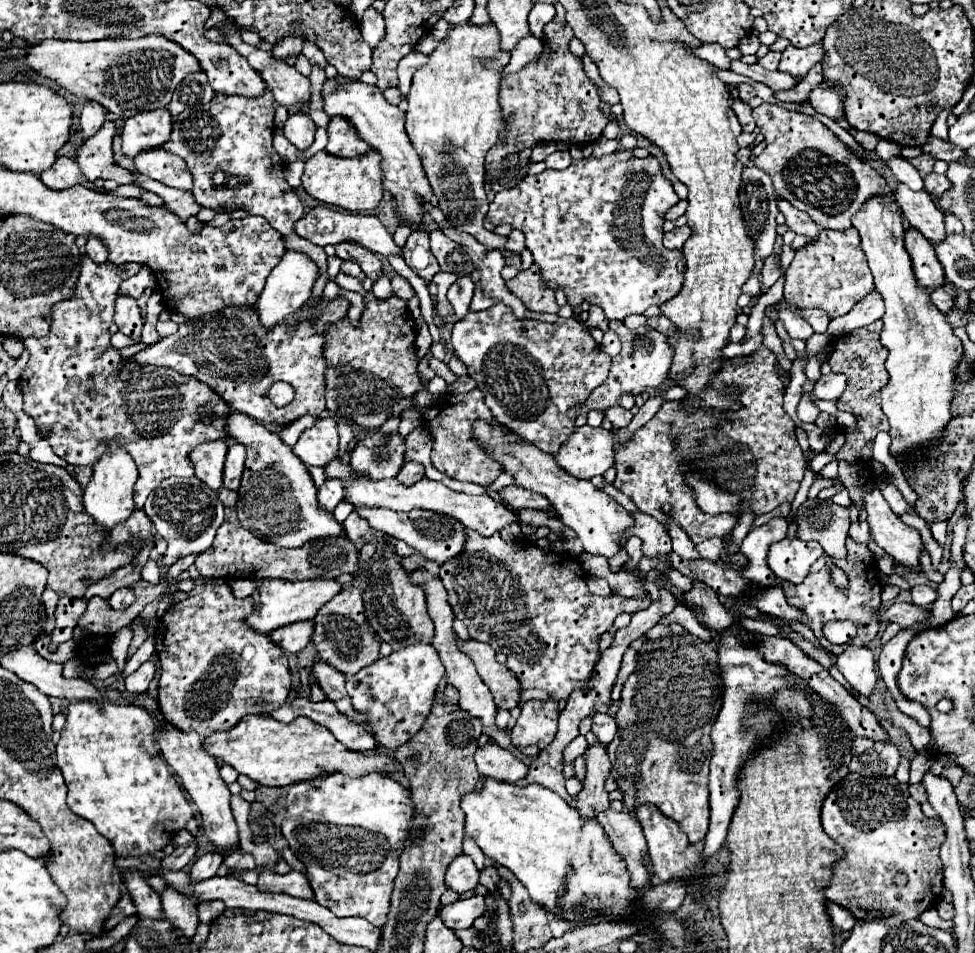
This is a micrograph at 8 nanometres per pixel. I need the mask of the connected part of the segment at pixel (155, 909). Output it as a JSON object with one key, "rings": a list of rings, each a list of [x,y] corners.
{"rings":[[[126,871],[124,883],[126,883],[130,897],[134,899],[134,905],[138,909],[140,917],[148,917],[148,919],[162,919],[164,917],[160,895],[148,885],[148,881],[144,879],[144,875],[140,871]]]}

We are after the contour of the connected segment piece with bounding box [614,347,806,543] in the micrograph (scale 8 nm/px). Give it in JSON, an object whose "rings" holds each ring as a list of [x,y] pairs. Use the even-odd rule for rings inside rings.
{"rings":[[[760,347],[748,363],[740,367],[724,365],[716,373],[710,389],[734,397],[740,403],[738,409],[686,409],[686,405],[700,401],[696,395],[680,401],[664,401],[644,427],[614,449],[614,467],[618,471],[614,487],[626,493],[642,513],[652,515],[660,523],[678,521],[694,543],[712,537],[726,539],[744,515],[744,509],[752,509],[758,517],[772,513],[784,503],[792,503],[806,469],[806,459],[796,441],[796,425],[782,407],[784,383],[774,371],[776,363],[776,355]],[[688,473],[698,473],[720,487],[720,491],[738,495],[742,499],[738,511],[718,515],[702,513],[696,505],[694,489],[686,483]],[[664,503],[670,503],[670,513],[662,511]]]}

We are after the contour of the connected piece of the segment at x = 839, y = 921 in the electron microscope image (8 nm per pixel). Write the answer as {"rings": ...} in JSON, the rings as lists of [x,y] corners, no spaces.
{"rings":[[[826,901],[826,911],[832,917],[832,925],[836,929],[852,929],[856,923],[856,919],[850,915],[850,911],[846,911],[844,907],[838,907],[838,903]]]}

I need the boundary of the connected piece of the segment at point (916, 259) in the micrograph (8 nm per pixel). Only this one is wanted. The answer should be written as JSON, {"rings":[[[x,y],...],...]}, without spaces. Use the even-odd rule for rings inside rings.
{"rings":[[[908,229],[906,235],[906,251],[912,259],[912,269],[920,287],[928,291],[936,291],[944,285],[944,271],[936,259],[932,243],[916,229]]]}

